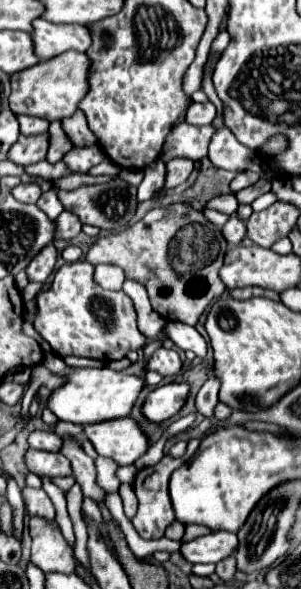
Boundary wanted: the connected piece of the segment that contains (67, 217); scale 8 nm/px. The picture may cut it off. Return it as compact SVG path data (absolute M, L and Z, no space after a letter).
M63 211L55 221L55 233L53 233L53 239L73 239L81 233L81 221L77 215L73 215L71 211Z

